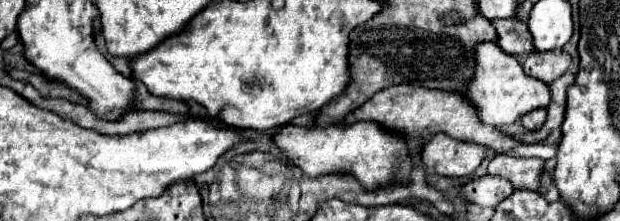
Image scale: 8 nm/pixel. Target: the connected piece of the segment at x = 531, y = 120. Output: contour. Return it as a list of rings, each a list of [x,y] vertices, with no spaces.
[[[536,109],[534,113],[526,113],[526,115],[522,117],[522,125],[524,125],[524,129],[528,129],[528,131],[536,131],[536,129],[540,129],[544,123],[546,123],[546,109]]]

